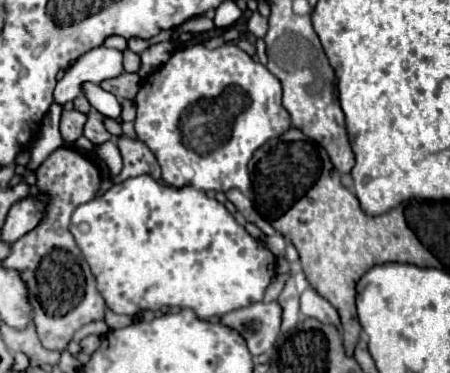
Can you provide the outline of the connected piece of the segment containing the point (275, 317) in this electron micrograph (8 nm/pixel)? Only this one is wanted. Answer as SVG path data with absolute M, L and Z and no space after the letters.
M277 300L269 304L259 302L249 308L241 308L225 314L221 322L239 330L245 336L251 354L259 356L275 344L281 328L281 312L283 310Z

